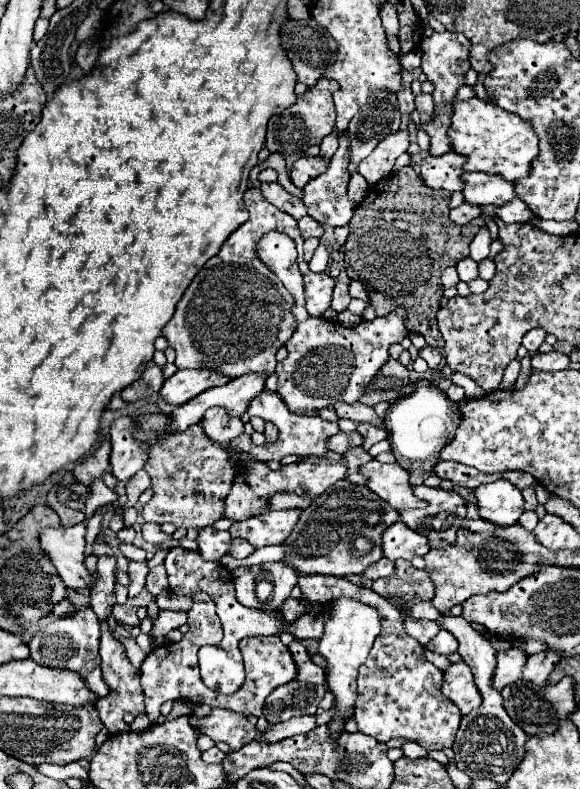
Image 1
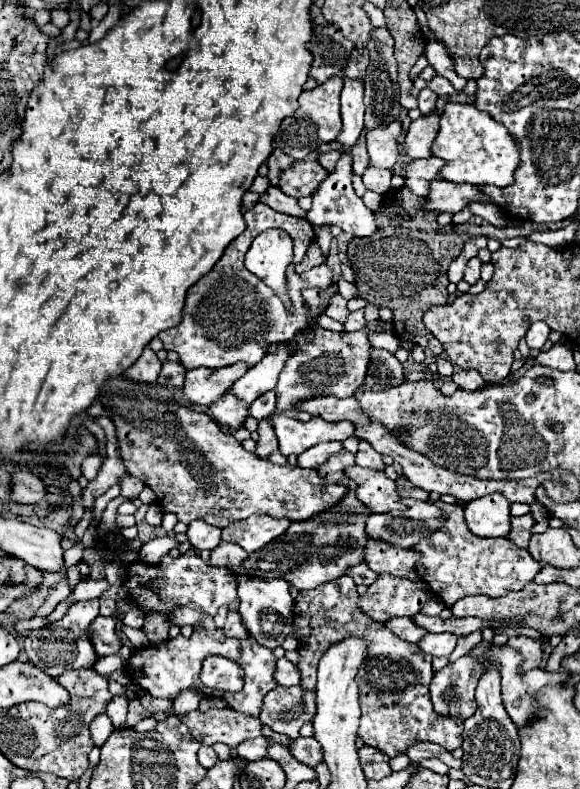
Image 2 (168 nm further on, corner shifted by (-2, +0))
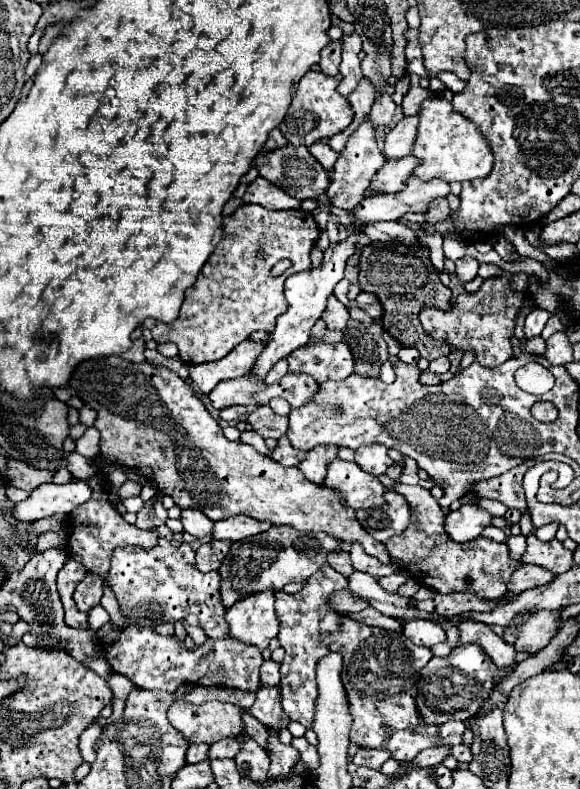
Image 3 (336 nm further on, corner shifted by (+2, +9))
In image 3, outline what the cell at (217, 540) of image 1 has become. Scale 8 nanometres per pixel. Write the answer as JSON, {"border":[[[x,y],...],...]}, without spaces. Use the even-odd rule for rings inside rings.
{"border":[[[182,510],[180,522],[184,526],[184,532],[188,532],[188,534],[192,534],[196,538],[202,538],[206,534],[212,534],[212,528],[214,528],[214,522],[208,520],[198,510]]]}

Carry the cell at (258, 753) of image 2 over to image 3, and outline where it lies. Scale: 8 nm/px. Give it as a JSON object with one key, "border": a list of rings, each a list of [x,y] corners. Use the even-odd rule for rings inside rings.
{"border":[[[234,738],[230,740],[222,740],[222,742],[216,742],[214,746],[210,746],[208,750],[208,760],[214,760],[214,758],[234,758],[238,754],[238,742],[234,742]]]}

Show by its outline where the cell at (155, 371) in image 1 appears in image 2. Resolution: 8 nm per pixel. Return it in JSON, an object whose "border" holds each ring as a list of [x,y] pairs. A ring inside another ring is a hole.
{"border":[[[146,347],[140,359],[124,373],[124,379],[130,379],[134,383],[156,383],[160,367],[162,363],[158,361],[156,353],[150,347]]]}

